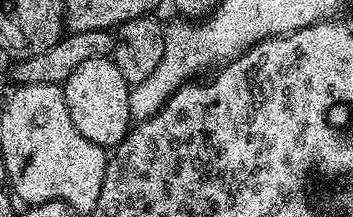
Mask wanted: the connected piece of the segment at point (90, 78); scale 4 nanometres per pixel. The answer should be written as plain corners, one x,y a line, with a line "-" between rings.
113,58
89,59
82,65
76,65
73,73
61,84
61,88
72,125
84,137
88,137
88,141
104,149
113,149
122,142
132,123
131,88

